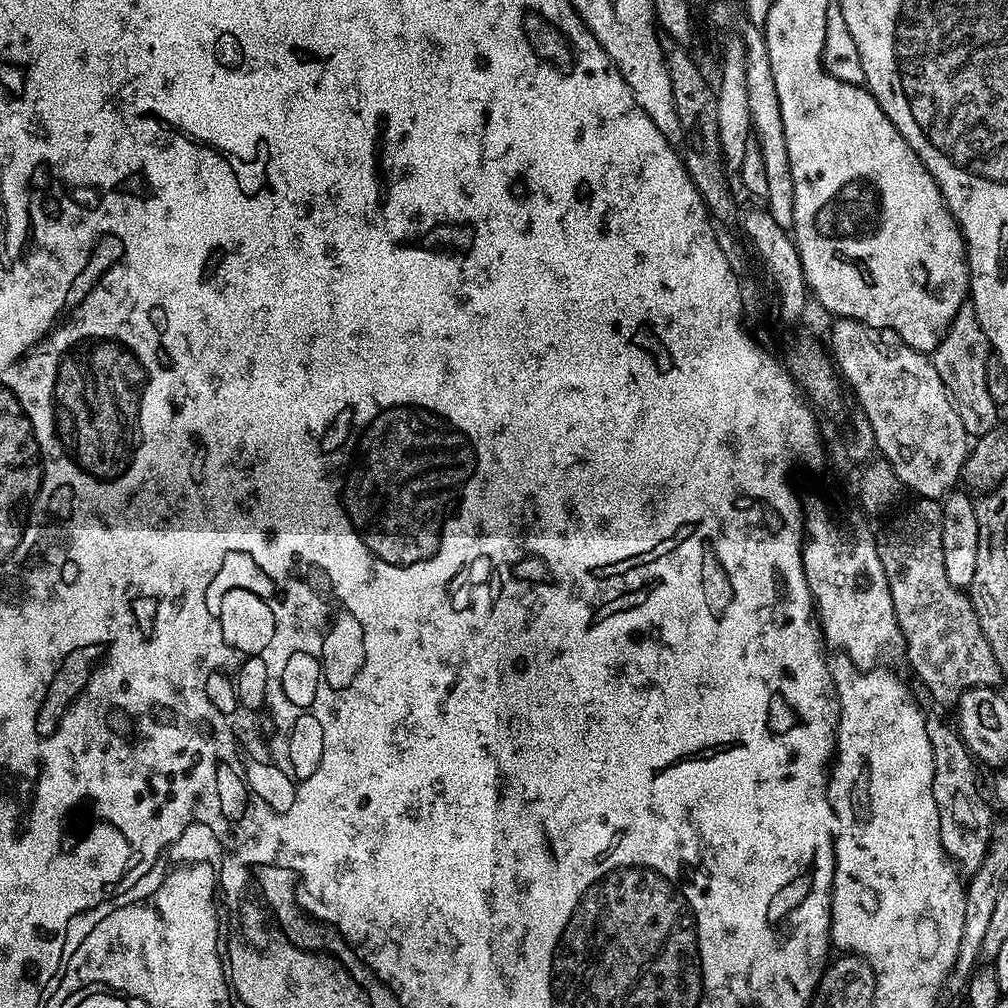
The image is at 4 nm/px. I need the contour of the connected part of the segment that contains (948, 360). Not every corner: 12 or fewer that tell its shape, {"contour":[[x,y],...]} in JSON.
{"contour":[[971,303],[930,359],[969,437],[997,427],[990,345]]}

